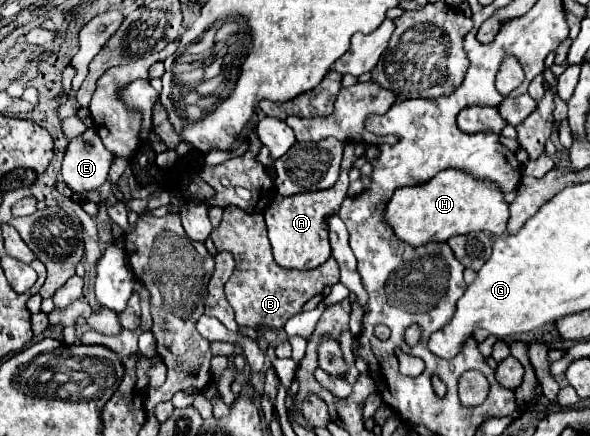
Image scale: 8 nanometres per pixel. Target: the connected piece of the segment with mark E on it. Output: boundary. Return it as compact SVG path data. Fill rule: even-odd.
M87 128L67 146L61 176L73 192L97 190L109 174L111 152L103 146L95 128Z

